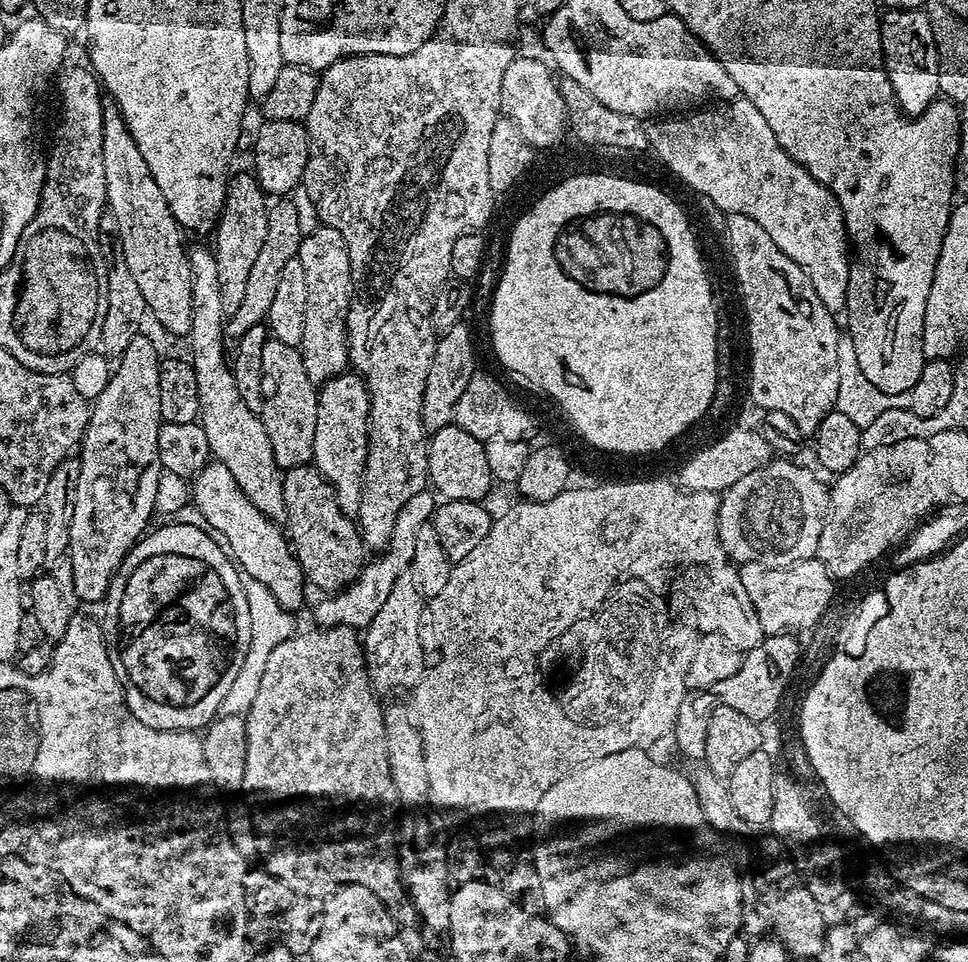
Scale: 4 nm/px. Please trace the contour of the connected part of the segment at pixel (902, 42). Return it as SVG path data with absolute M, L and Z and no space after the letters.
M894 8L885 11L880 16L880 52L884 55L884 69L890 80L892 95L897 106L905 116L917 116L937 99L938 62L936 61L936 47L934 34L930 30L930 18L919 8Z

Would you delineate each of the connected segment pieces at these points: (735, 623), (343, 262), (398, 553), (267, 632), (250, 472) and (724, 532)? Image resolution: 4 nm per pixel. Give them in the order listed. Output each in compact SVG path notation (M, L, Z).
M717 562L705 567L703 572L704 577L697 582L696 593L692 596L696 616L700 619L699 631L722 634L722 638L728 639L733 646L738 646L738 650L743 653L761 644L766 633L762 630L762 622L758 622L758 610L754 610L754 602L750 602L750 597L742 586L739 567L728 562Z
M319 226L305 235L300 243L299 258L306 270L306 282L309 283L309 306L306 331L298 347L304 359L306 374L310 374L313 384L323 386L328 380L345 375L349 367L348 311L354 295L350 254L338 230Z
M425 490L414 494L414 498L410 498L410 502L406 502L406 506L402 508L402 514L395 524L394 534L387 548L376 556L377 560L369 559L365 563L360 576L348 588L320 598L324 600L316 604L315 623L320 626L346 624L357 630L367 629L378 614L378 610L382 610L386 598L390 598L390 590L394 590L394 582L398 582L398 578L413 567L414 546L418 546L418 530L422 530L422 526L431 521L437 507L438 496L435 491Z
M249 581L246 586L247 598L251 604L253 618L253 630L251 636L251 650L247 652L242 670L238 672L234 683L226 698L223 699L219 713L223 716L247 715L254 699L258 696L259 687L262 684L262 676L265 674L266 664L270 654L276 646L281 645L288 637L295 635L298 630L295 615L285 610L271 590L264 583Z
M211 247L192 248L188 254L188 261L192 266L192 356L190 363L198 378L200 387L200 419L198 423L204 428L209 439L211 453L215 459L234 474L234 480L246 496L264 514L277 522L287 521L288 510L286 498L284 497L284 472L280 467L278 458L274 452L271 436L268 433L263 419L258 415L257 409L246 406L244 395L240 393L240 387L236 381L236 374L233 365L230 363L230 356L224 353L224 320L226 324L226 309L224 306L224 291L220 281L220 262Z
M774 458L764 467L751 471L745 477L740 478L732 487L725 489L720 499L719 510L719 538L723 543L725 555L735 563L741 564L746 561L762 562L768 568L785 568L794 565L802 560L813 559L816 556L818 538L821 536L822 526L828 517L829 506L831 504L831 489L818 478L817 474L806 466L802 466L799 461L790 458Z

